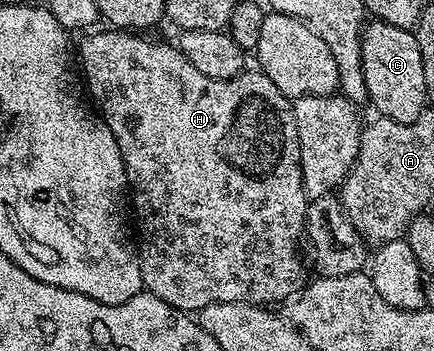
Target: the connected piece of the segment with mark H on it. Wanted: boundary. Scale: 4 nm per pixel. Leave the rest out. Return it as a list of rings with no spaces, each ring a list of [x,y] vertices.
[[[95,29],[84,34],[87,36],[79,43],[77,63],[81,68],[81,79],[85,84],[85,91],[90,102],[97,108],[103,122],[109,125],[113,137],[117,137],[117,149],[121,149],[121,157],[127,174],[129,203],[133,208],[133,223],[137,228],[139,268],[144,288],[150,294],[161,297],[161,301],[176,307],[178,311],[188,313],[198,313],[201,309],[205,309],[205,305],[225,301],[256,305],[275,305],[271,303],[279,302],[282,304],[298,295],[305,286],[303,263],[299,260],[299,243],[301,247],[307,225],[309,200],[301,177],[299,142],[292,100],[288,99],[285,93],[281,93],[281,89],[277,89],[277,85],[273,85],[273,81],[269,81],[269,77],[258,69],[252,69],[252,71],[244,69],[232,79],[210,79],[205,77],[205,73],[197,73],[197,69],[193,69],[193,65],[185,61],[178,46],[171,44],[170,47],[167,43],[146,39],[146,34],[132,33],[127,29],[99,30]]]

